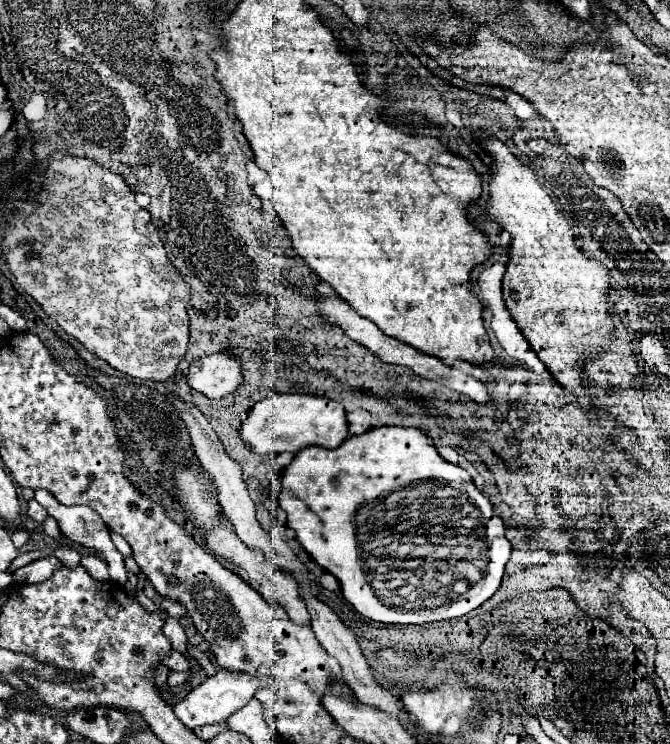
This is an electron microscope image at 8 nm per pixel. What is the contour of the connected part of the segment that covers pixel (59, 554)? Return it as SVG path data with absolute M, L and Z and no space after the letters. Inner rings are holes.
M55 546L55 548L51 550L51 556L55 556L57 560L61 560L67 568L79 566L79 560L81 560L79 550L73 548L73 546Z

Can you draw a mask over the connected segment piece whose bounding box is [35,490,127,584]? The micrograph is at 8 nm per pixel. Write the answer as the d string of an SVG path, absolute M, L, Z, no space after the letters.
M35 490L35 500L41 502L41 506L49 512L49 516L53 516L57 520L61 532L67 538L71 538L73 542L77 542L77 544L81 544L85 548L93 548L93 552L97 552L99 556L103 556L107 560L107 564L109 564L109 576L111 576L113 582L119 582L119 584L127 582L125 560L123 560L121 552L117 552L117 548L113 548L107 524L101 520L101 516L97 516L97 512L93 512L89 506L65 506L51 492L45 492L45 490Z

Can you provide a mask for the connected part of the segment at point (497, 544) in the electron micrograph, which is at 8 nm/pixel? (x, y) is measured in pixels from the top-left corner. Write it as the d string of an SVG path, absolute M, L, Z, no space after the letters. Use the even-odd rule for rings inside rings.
M379 426L365 434L349 436L335 450L303 448L283 470L279 506L287 512L287 524L295 530L307 554L339 580L345 600L375 622L427 624L459 618L475 610L499 590L513 552L511 542L505 538L503 520L493 512L489 498L473 484L469 472L443 460L429 436L417 428ZM441 548L445 548L445 556L437 556ZM425 560L433 560L433 568L441 568L441 560L445 560L445 568L453 568L461 576L441 576L441 584L449 584L449 588L425 590L425 600L421 600L421 592L415 592L421 586L409 586L407 572L425 568ZM453 584L465 584L465 588L453 592Z

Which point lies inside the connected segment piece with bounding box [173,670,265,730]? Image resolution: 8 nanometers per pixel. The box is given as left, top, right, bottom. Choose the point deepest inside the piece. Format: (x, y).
(214, 700)

